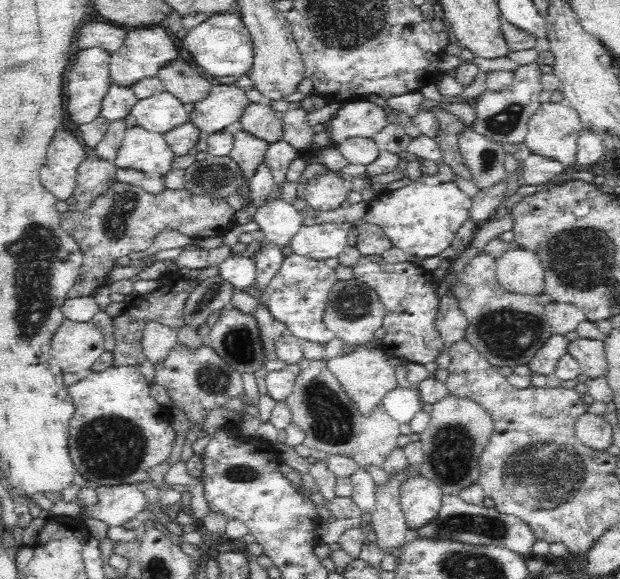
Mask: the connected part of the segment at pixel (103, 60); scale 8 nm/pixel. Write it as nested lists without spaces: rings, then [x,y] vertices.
[[[99,46],[77,50],[74,53],[73,66],[68,71],[70,75],[68,84],[64,86],[64,93],[68,97],[66,112],[70,115],[73,123],[77,125],[89,124],[92,120],[100,117],[102,102],[104,102],[112,84],[109,71],[110,58],[110,52]]]

